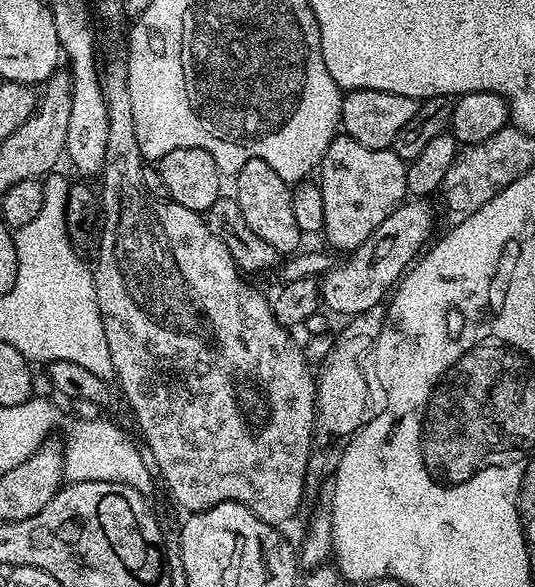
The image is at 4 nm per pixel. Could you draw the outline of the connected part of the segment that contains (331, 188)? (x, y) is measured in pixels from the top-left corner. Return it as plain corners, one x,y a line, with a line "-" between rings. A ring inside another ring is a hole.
346,134
336,135
329,142
329,150
325,150
323,162
317,169
317,183
324,199
325,216
322,235
327,235
327,240
332,244
332,249
340,248
343,254
354,252
393,210
408,199
407,190
407,164
391,148
369,150
369,146
361,146
352,136

